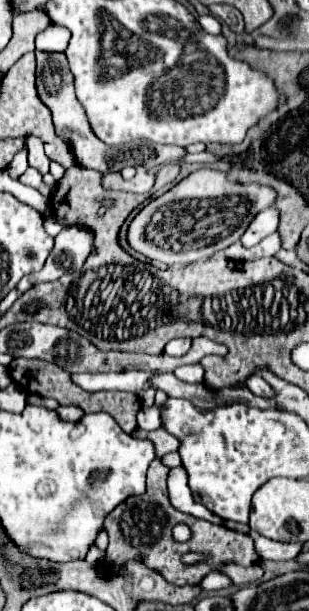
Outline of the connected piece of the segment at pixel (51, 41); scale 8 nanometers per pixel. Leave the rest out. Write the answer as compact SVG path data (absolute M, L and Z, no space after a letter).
M49 25L43 33L37 35L37 41L35 43L37 43L37 49L39 51L55 53L55 51L65 51L67 49L69 37L71 37L71 33L65 27Z

